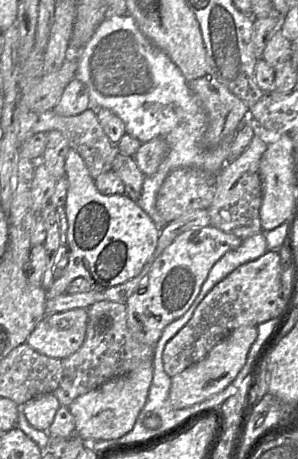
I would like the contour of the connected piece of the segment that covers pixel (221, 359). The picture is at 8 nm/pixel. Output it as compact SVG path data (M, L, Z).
M241 326L216 344L200 361L171 377L169 401L174 409L200 403L224 390L238 375L258 335L257 326Z

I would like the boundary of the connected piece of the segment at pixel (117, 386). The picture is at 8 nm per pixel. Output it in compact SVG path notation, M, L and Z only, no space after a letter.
M145 361L134 370L74 399L68 409L75 420L75 434L85 442L96 442L118 439L129 433L146 403L152 378L153 362Z

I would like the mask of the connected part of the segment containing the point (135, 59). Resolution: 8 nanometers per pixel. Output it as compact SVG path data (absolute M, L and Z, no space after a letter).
M113 16L99 24L80 53L75 79L87 87L91 110L111 110L124 122L126 134L141 143L162 138L168 144L166 158L154 175L145 177L137 201L158 228L162 229L166 223L156 208L157 194L173 170L193 168L218 173L229 161L232 139L224 140L213 149L201 146L201 138L208 126L208 116L201 101L190 90L178 67L144 36L132 16Z

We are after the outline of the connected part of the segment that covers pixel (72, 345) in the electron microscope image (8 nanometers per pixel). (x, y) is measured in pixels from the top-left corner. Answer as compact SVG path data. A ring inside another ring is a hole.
M87 308L47 314L25 343L40 354L64 359L83 344L87 320Z

